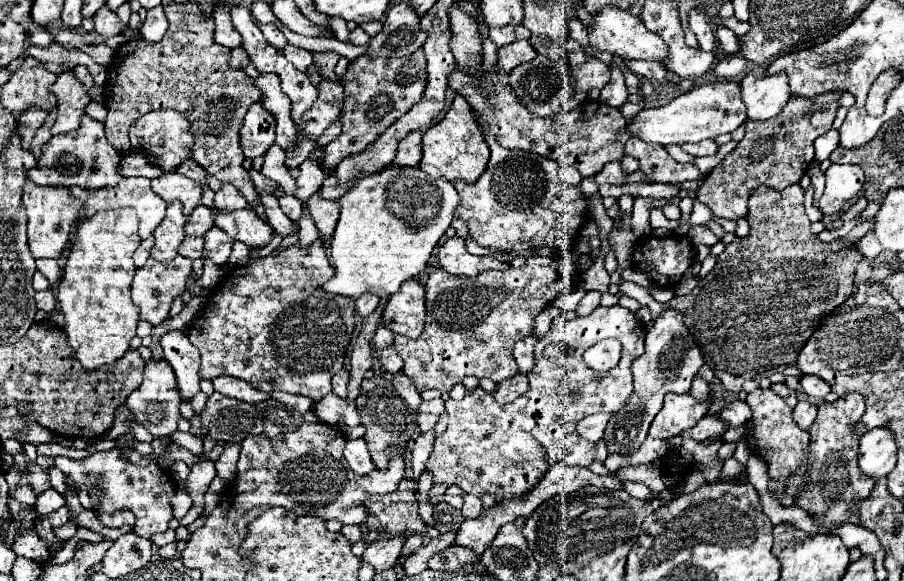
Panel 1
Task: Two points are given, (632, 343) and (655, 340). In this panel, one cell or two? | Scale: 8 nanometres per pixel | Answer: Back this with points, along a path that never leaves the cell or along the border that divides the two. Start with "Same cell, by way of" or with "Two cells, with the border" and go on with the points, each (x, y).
Two cells, with the border (630, 398), (630, 395), (633, 395), (634, 392), (634, 378), (631, 372), (632, 363), (644, 354), (644, 339), (646, 336), (646, 331)

